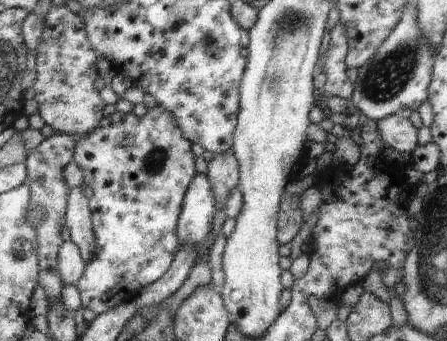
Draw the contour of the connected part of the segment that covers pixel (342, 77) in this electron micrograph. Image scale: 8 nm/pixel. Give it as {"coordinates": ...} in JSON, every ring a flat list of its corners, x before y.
{"coordinates":[[338,22,331,29,330,35,329,49,323,59,322,73,326,76,326,83,322,88,322,93,326,96,332,95,350,100,354,91,354,84,350,83,348,73,346,73,345,62,349,55,348,31,342,23]]}

